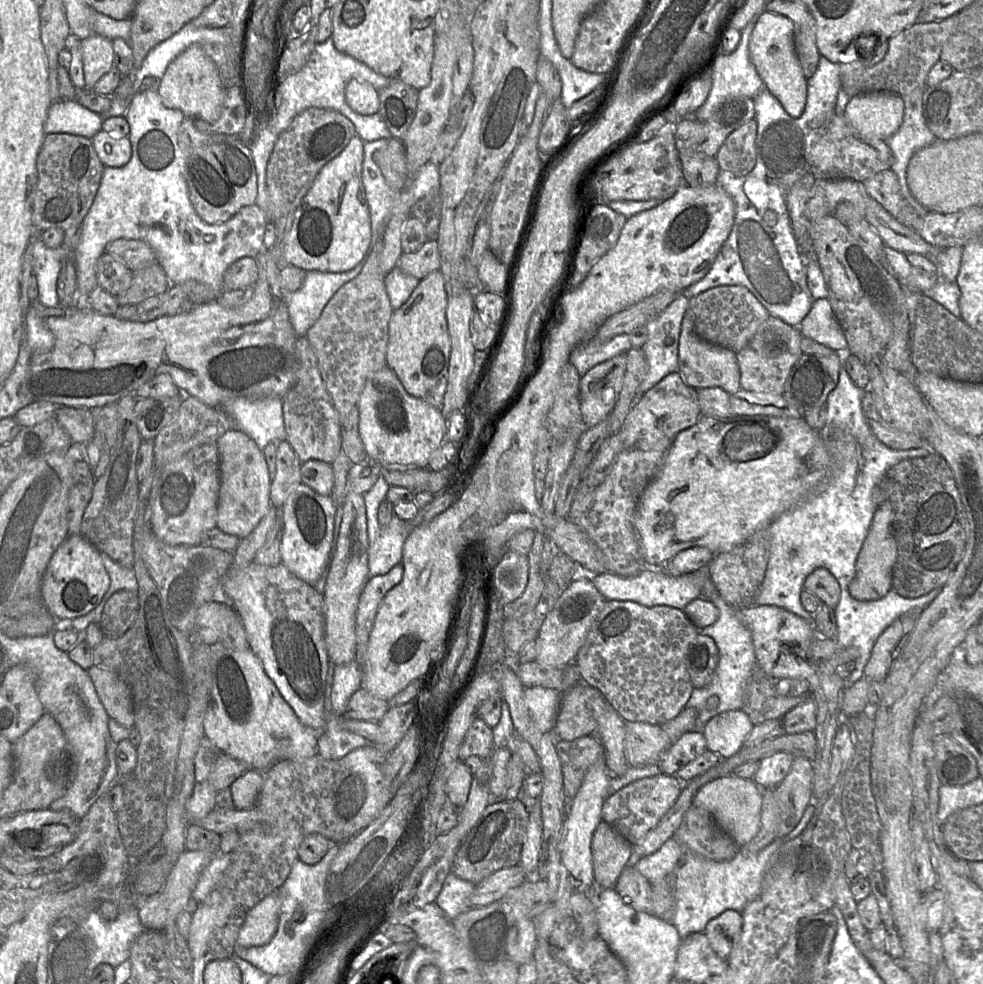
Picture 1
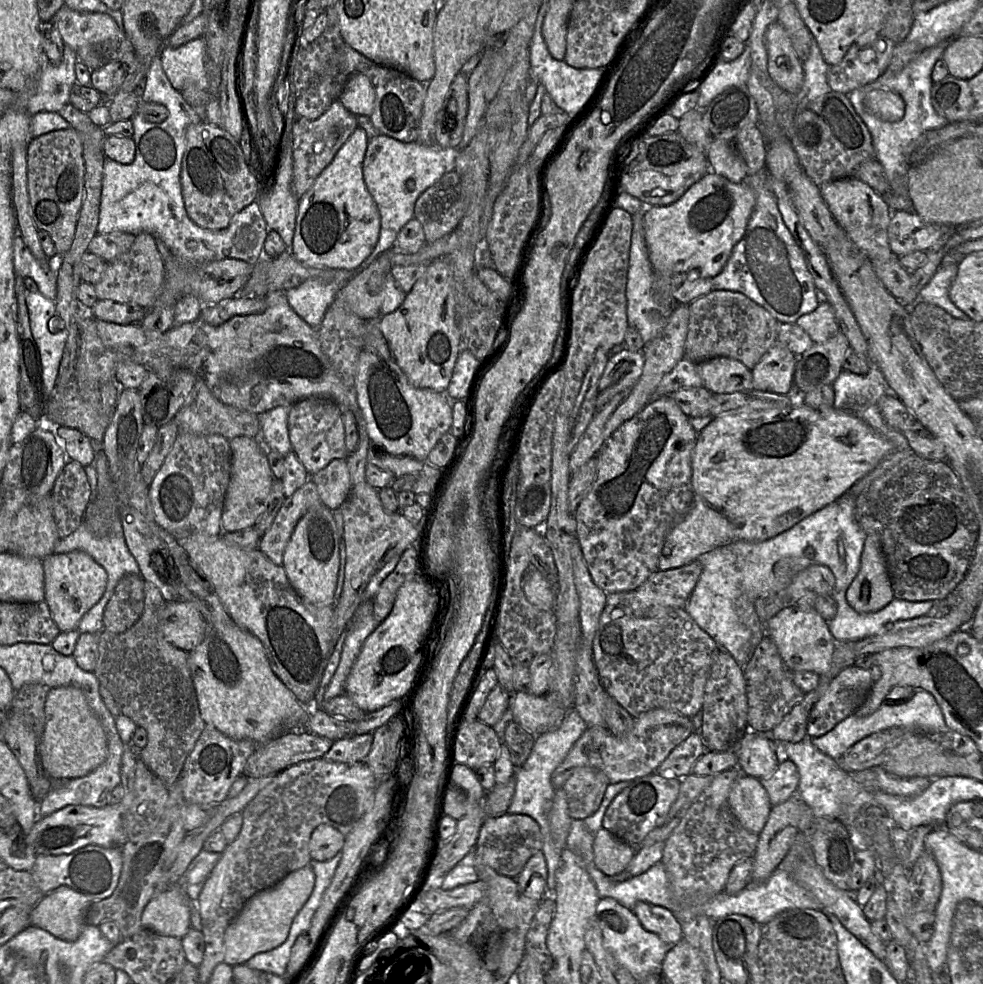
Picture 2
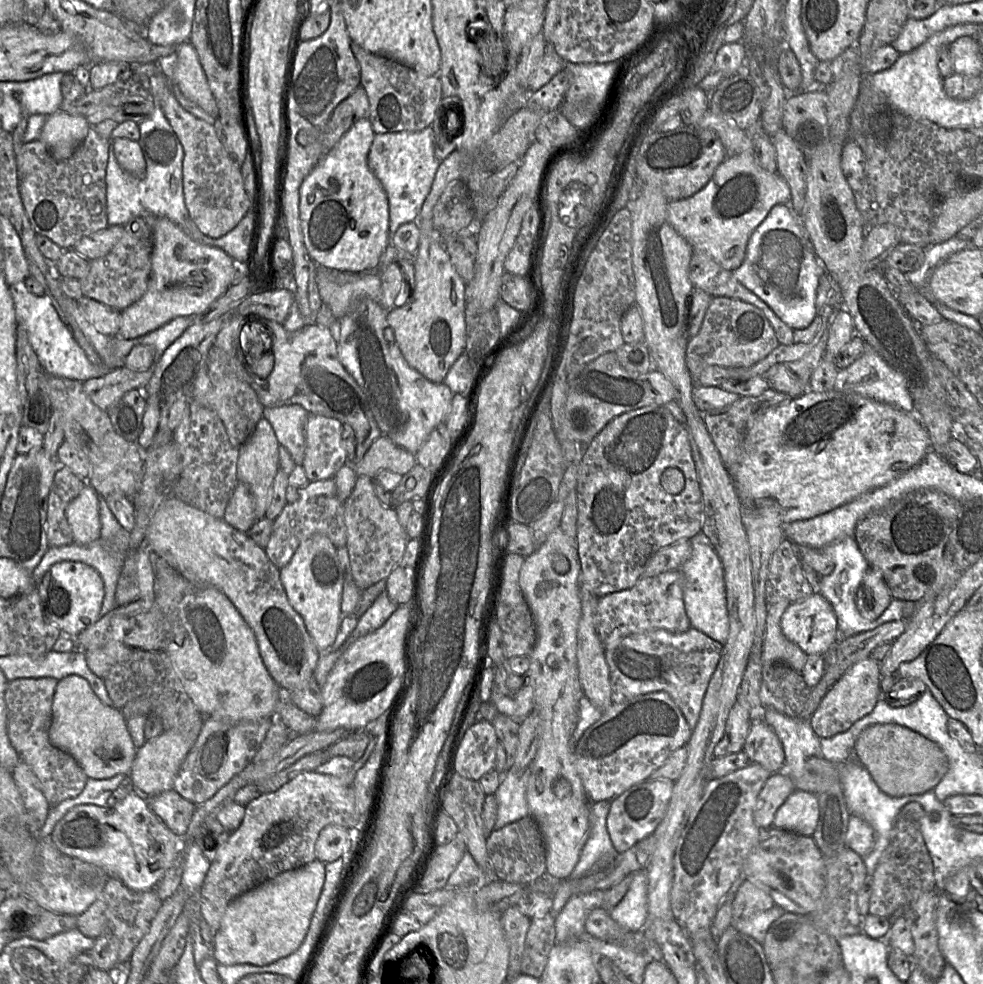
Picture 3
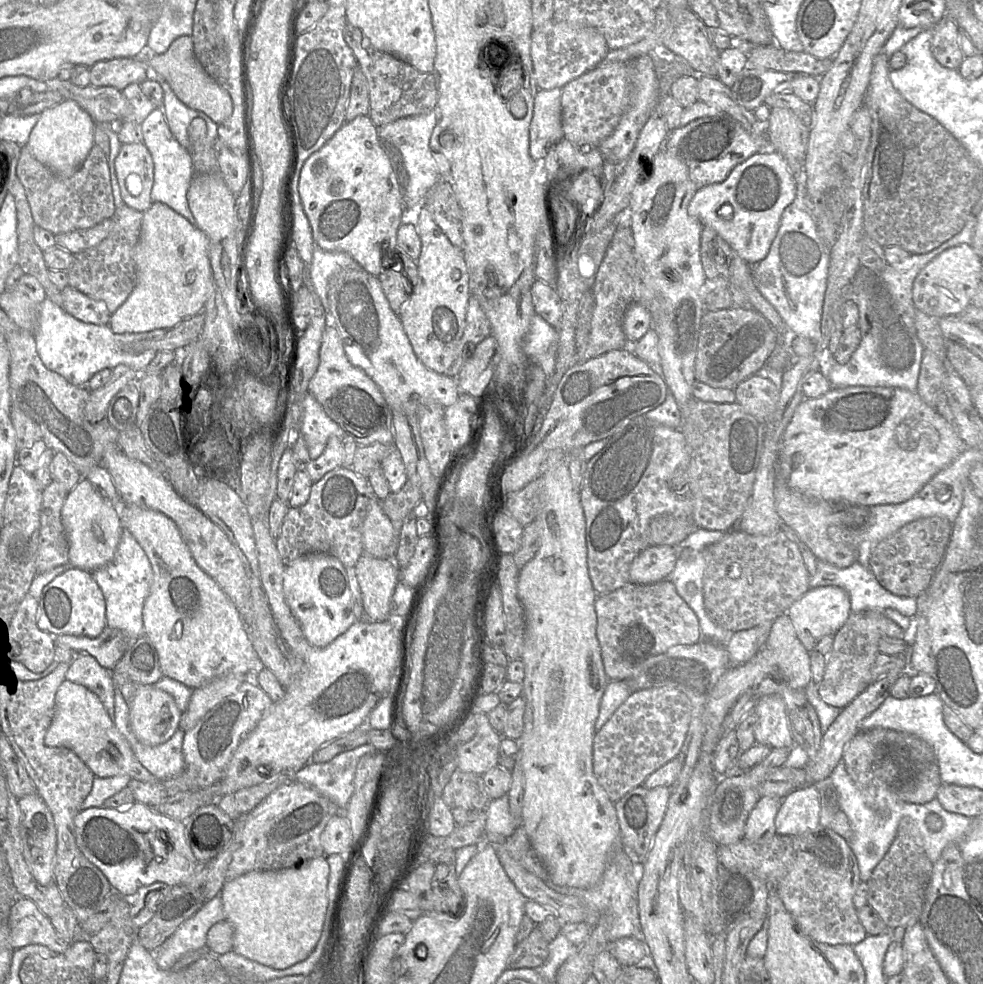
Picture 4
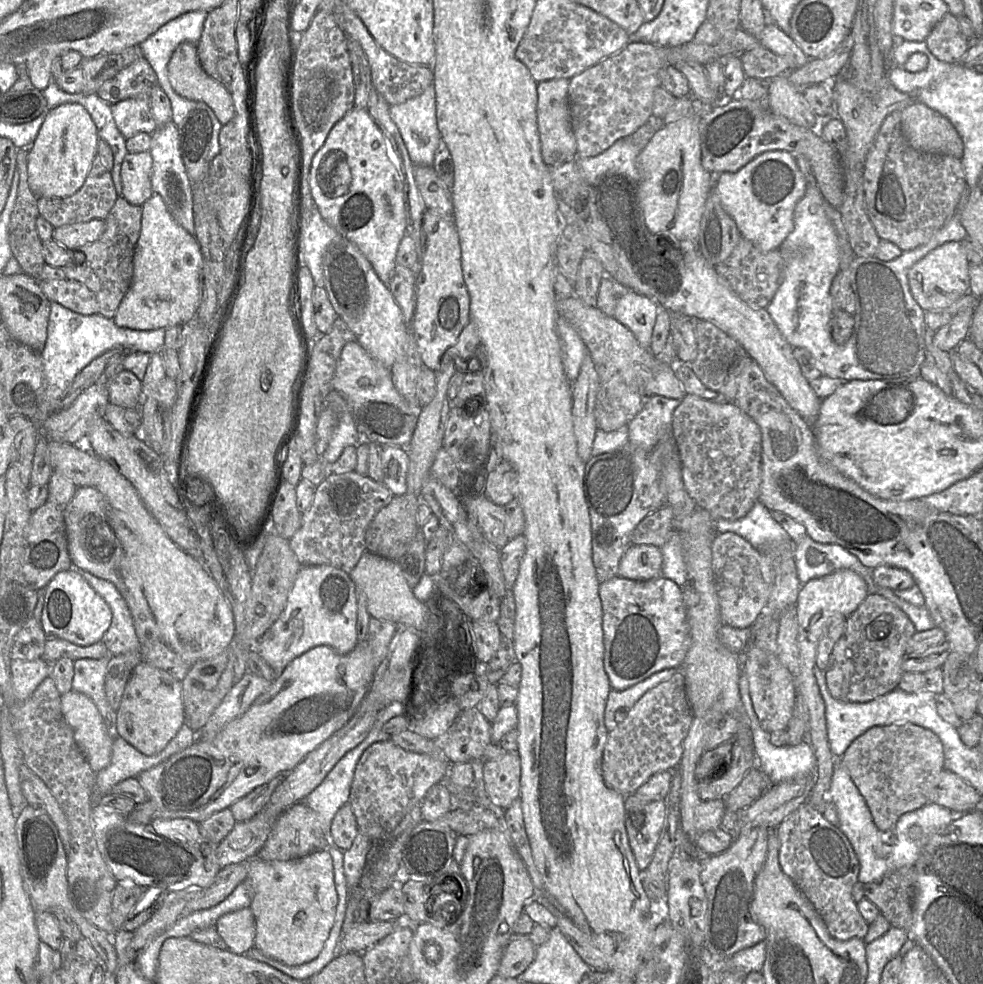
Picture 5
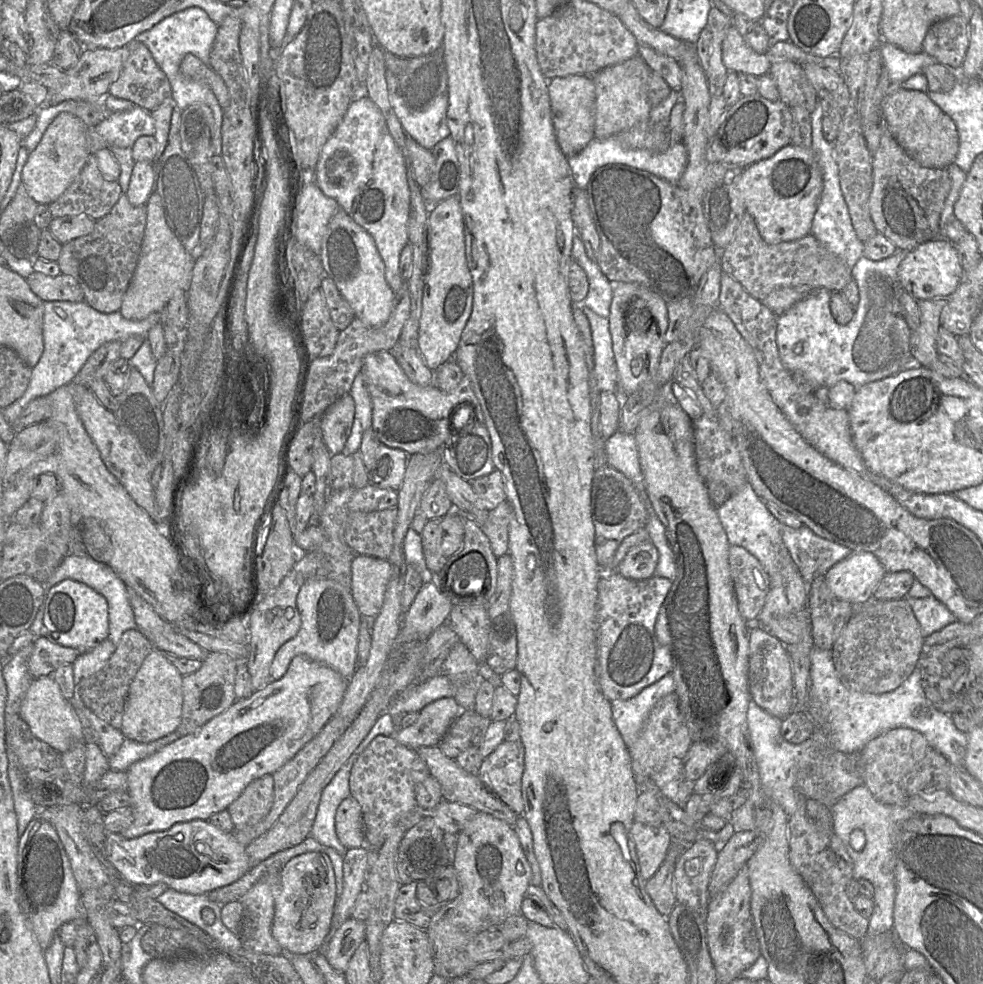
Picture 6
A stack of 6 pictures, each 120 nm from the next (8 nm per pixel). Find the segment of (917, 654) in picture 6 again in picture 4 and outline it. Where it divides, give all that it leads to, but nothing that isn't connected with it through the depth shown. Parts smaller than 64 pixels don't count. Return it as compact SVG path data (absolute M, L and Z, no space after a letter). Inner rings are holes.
M872 610L851 613L843 626L834 634L824 676L818 684L818 693L822 700L839 709L849 705L871 684L870 669L880 653L879 641L883 637L904 638L905 634L903 628L882 612Z

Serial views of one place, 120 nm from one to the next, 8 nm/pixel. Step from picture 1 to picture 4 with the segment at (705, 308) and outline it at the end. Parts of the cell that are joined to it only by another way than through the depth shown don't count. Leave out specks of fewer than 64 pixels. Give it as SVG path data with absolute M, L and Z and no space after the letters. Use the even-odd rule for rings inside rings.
M730 308L705 312L700 323L694 364L695 378L714 388L734 390L760 369L777 345L777 333L754 309Z

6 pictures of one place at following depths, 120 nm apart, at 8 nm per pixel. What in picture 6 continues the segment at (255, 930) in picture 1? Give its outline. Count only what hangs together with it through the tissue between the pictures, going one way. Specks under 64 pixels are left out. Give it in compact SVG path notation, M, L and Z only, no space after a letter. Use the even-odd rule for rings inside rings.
M313 851L293 857L281 871L271 928L273 937L290 955L314 955L331 929L335 903L336 882L329 856Z

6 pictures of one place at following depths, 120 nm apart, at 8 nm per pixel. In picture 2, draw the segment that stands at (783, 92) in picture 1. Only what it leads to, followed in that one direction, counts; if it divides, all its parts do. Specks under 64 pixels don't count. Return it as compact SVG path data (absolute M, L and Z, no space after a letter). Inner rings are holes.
M778 20L769 25L765 42L770 76L782 89L797 93L804 81L803 65L793 49L788 33Z

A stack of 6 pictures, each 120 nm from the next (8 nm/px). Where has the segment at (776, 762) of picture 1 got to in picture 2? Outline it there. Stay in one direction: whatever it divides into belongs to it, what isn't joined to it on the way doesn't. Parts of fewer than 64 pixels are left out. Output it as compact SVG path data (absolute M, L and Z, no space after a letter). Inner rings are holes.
M781 758L772 774L759 780L768 794L771 806L775 806L797 793L799 775L796 765L791 760Z

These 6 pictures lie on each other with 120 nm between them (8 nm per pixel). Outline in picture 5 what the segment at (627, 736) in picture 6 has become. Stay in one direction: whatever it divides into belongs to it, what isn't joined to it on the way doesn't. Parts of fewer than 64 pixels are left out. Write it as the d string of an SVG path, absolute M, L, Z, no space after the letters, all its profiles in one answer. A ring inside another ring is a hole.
M682 666L679 668L661 670L644 681L622 691L611 689L604 713L604 724L607 730L614 730L617 725L625 719L629 710L646 692L659 685L661 682L670 679L676 673L682 673Z

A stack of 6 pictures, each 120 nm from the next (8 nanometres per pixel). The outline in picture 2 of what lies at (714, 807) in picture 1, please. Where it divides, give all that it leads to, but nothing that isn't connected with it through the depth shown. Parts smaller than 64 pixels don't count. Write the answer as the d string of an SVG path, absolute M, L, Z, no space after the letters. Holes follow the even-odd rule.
M745 775L738 776L733 784L728 805L740 824L757 835L762 832L772 807L760 780Z

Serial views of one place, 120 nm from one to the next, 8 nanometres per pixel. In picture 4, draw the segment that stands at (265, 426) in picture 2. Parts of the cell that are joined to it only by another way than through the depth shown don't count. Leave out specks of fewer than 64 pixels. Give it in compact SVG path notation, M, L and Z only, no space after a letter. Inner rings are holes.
M310 394L303 400L301 435L304 438L310 460L318 458L331 436L343 438L345 431L332 420L321 404Z

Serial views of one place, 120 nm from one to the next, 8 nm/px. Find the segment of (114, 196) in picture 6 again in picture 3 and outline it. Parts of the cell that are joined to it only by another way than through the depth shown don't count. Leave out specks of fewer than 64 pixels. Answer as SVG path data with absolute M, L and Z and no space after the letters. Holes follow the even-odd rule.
M91 127L86 138L67 160L56 160L46 145L39 139L25 142L16 156L19 192L22 202L36 234L52 240L63 250L72 249L84 236L107 227L106 169L110 139L104 139Z

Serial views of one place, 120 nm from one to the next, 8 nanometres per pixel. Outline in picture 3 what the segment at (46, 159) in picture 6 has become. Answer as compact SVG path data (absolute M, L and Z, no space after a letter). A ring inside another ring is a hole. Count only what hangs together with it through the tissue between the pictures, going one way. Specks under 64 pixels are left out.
M59 110L47 116L38 139L56 160L62 161L74 154L90 129L86 117Z

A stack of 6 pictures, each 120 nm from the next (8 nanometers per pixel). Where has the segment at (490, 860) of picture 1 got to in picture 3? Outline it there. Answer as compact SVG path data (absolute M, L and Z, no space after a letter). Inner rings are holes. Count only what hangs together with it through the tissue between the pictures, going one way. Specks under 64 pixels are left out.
M531 816L494 829L486 838L486 848L498 879L529 884L547 872L546 846L538 823Z

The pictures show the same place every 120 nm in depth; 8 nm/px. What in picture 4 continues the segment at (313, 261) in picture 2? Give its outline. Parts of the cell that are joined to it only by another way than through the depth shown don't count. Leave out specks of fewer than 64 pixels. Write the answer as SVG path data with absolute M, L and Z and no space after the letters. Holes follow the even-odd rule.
M360 115L352 121L345 122L343 126L335 133L335 135L318 151L313 153L305 162L300 175L299 193L304 211L309 220L313 240L320 248L326 251L346 252L349 254L362 268L371 275L378 277L385 268L389 268L388 257L393 264L393 255L391 254L397 243L397 232L402 222L404 212L403 205L403 186L400 183L399 175L394 164L387 153L382 141L379 138L379 129L373 123L369 115Z

